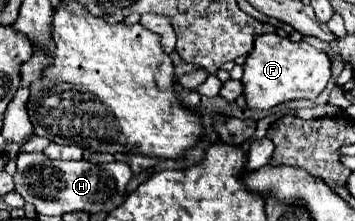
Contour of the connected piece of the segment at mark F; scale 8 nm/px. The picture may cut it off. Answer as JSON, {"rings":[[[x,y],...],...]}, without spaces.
{"rings":[[[264,33],[254,39],[254,49],[244,61],[242,95],[250,109],[272,109],[292,99],[316,99],[330,81],[330,59],[306,41],[294,43],[278,33]]]}

